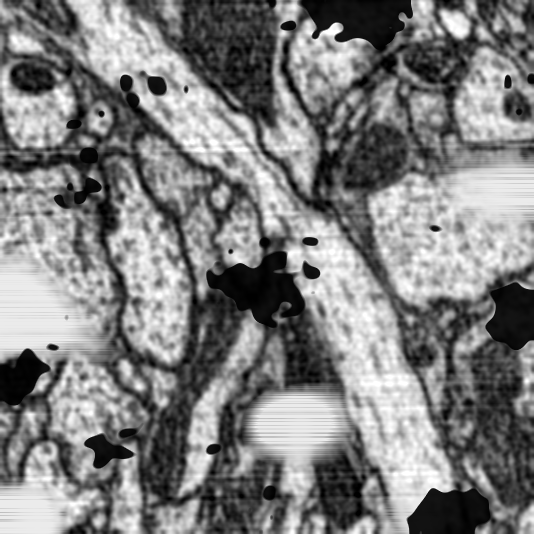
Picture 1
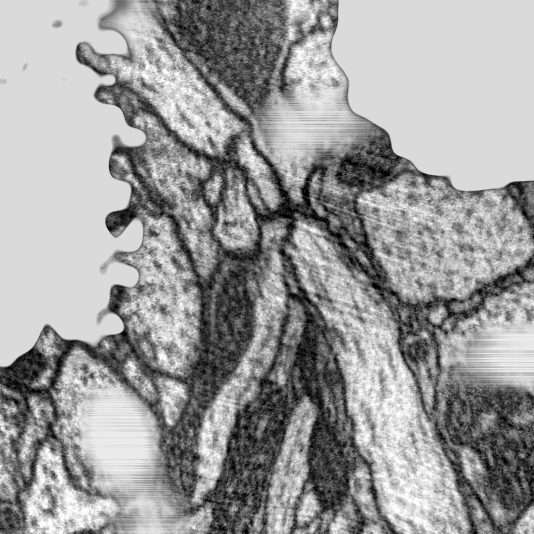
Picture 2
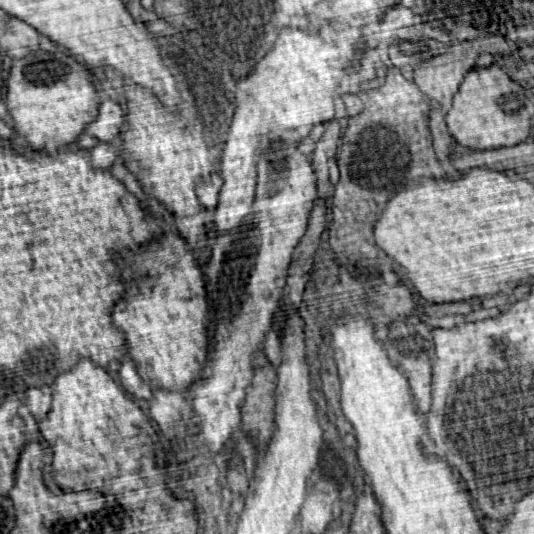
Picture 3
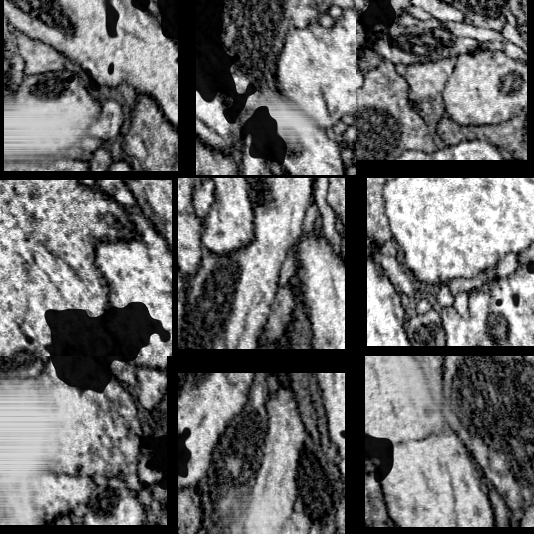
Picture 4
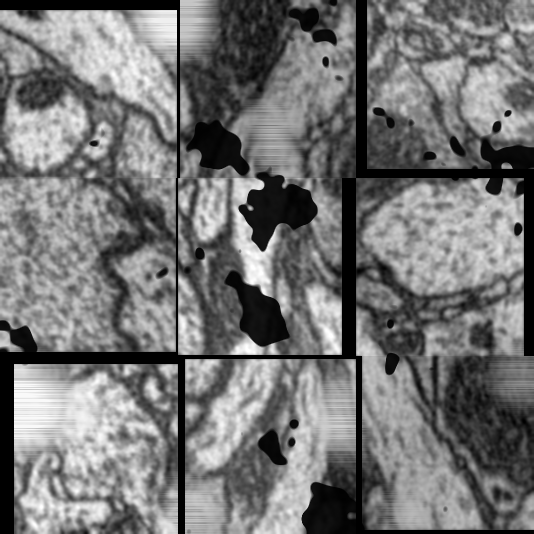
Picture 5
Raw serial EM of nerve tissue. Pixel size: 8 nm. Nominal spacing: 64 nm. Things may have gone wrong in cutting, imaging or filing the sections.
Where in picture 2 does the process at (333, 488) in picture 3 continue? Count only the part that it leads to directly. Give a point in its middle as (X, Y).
(309, 508)

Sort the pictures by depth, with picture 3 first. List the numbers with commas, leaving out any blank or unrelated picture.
3, 5, 4, 2, 1

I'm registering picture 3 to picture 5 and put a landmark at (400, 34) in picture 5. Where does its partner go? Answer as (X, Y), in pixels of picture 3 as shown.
(393, 46)

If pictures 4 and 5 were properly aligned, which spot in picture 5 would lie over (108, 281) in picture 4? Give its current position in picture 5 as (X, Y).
(118, 283)

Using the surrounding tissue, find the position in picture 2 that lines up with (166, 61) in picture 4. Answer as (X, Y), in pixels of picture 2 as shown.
(166, 68)

